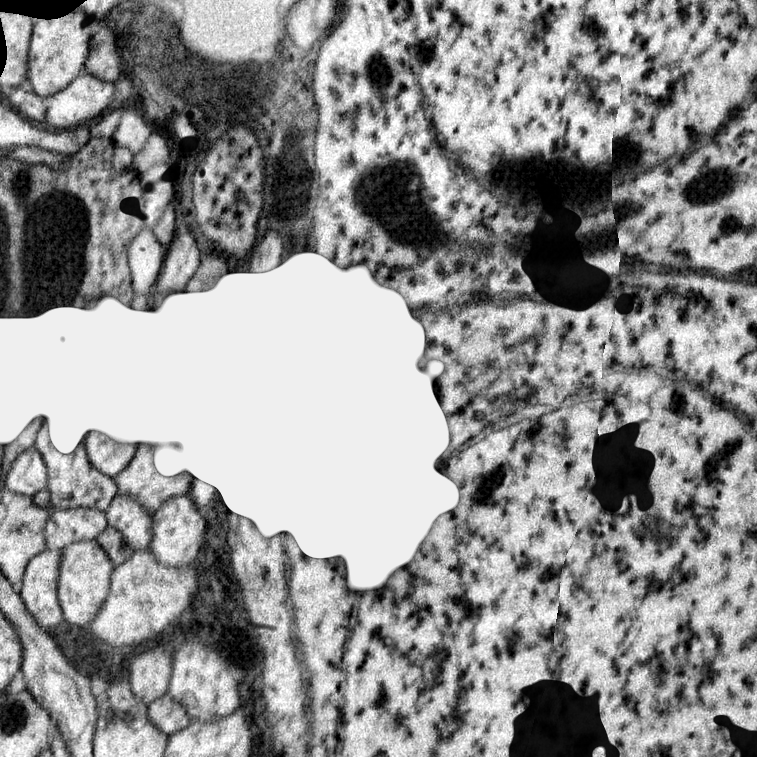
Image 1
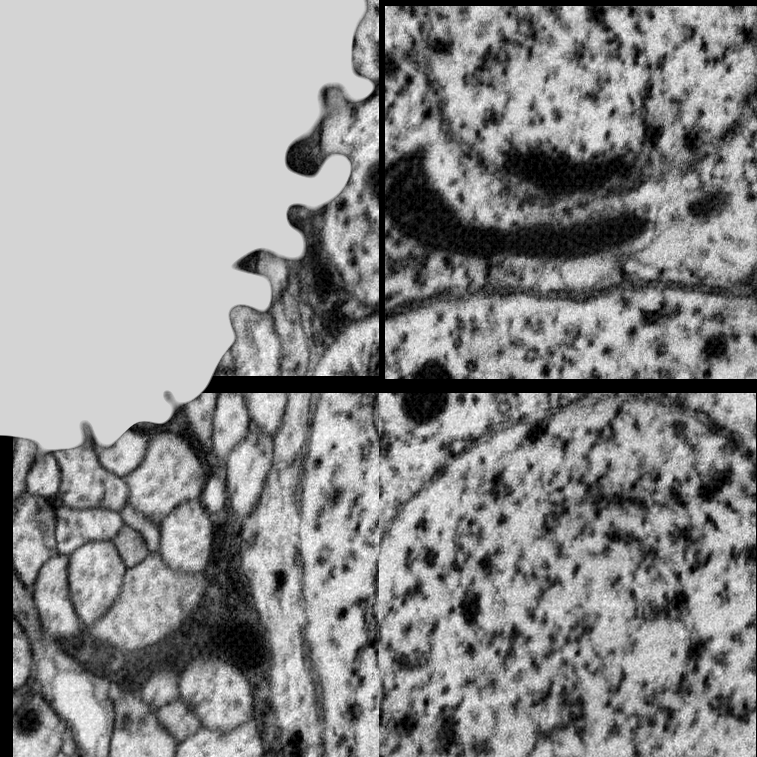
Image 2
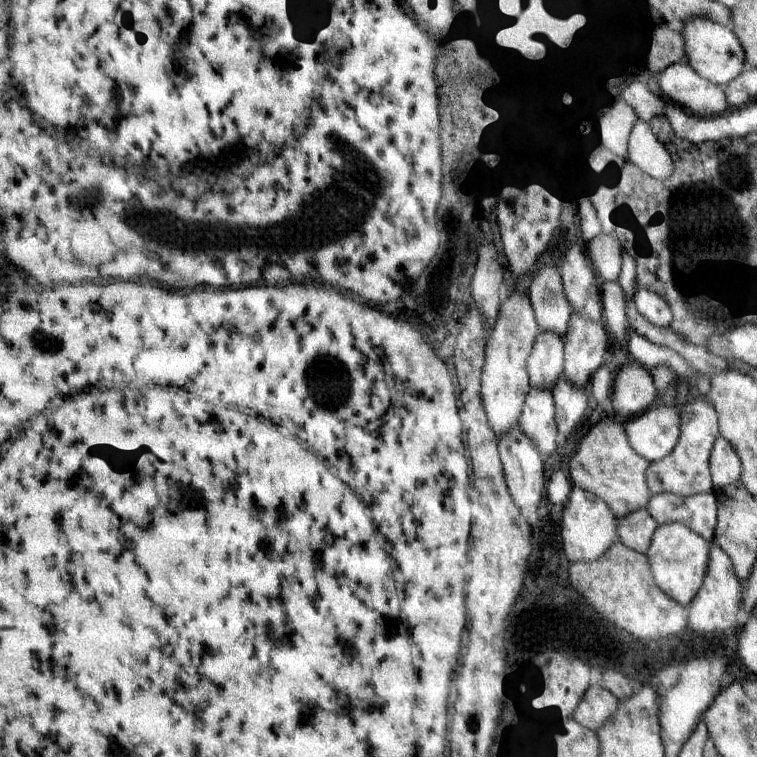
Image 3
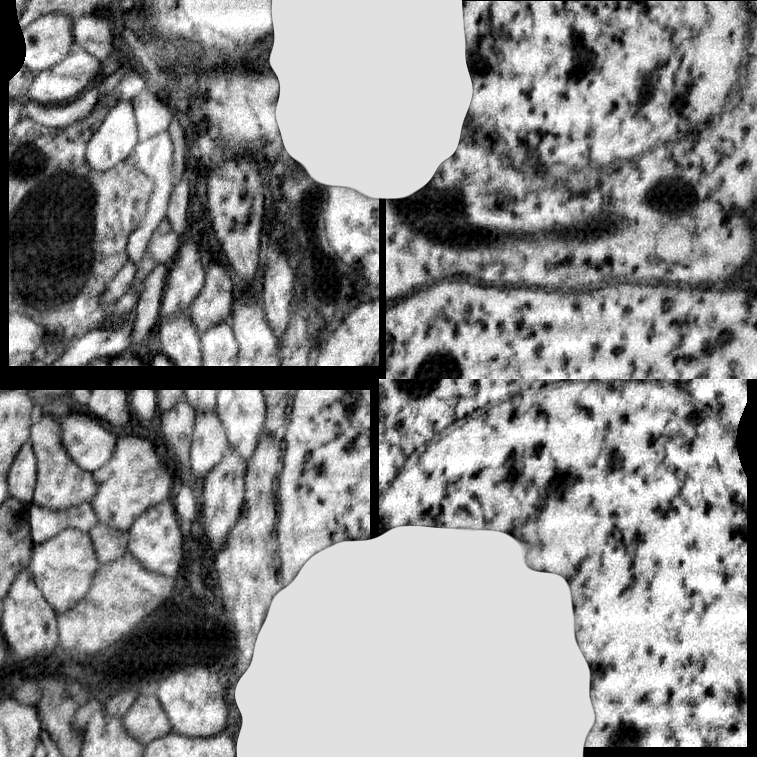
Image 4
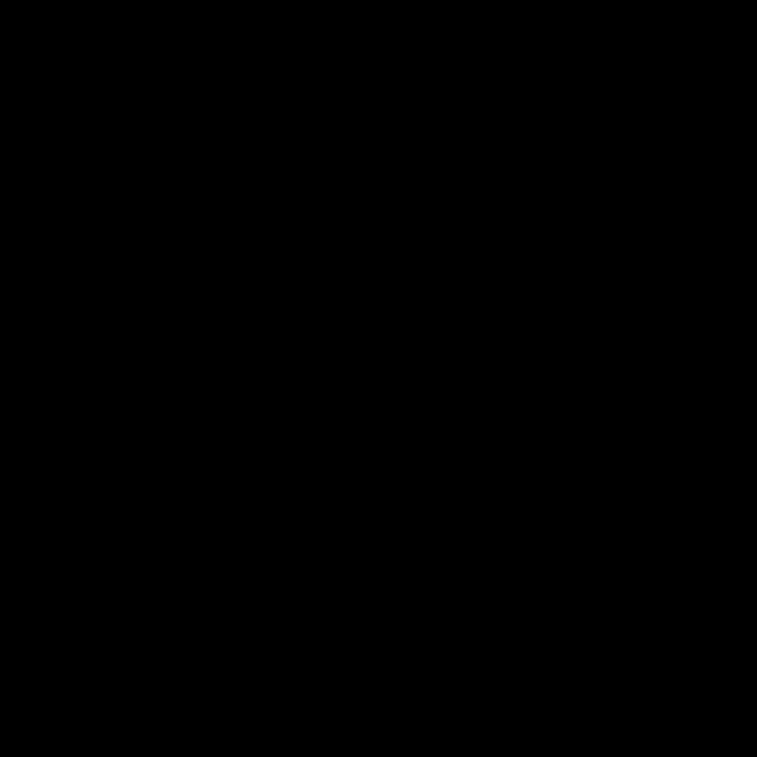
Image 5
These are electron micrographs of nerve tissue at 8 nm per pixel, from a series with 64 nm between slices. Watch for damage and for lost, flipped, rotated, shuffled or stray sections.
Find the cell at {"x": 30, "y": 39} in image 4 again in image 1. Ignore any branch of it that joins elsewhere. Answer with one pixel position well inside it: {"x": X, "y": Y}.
{"x": 60, "y": 42}

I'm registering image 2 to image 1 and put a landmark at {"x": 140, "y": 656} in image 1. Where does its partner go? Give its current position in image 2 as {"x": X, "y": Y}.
{"x": 154, "y": 659}

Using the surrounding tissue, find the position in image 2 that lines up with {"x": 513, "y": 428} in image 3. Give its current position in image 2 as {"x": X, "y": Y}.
{"x": 256, "y": 442}

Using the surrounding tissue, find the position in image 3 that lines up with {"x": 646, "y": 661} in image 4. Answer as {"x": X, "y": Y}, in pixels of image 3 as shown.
{"x": 99, "y": 671}

